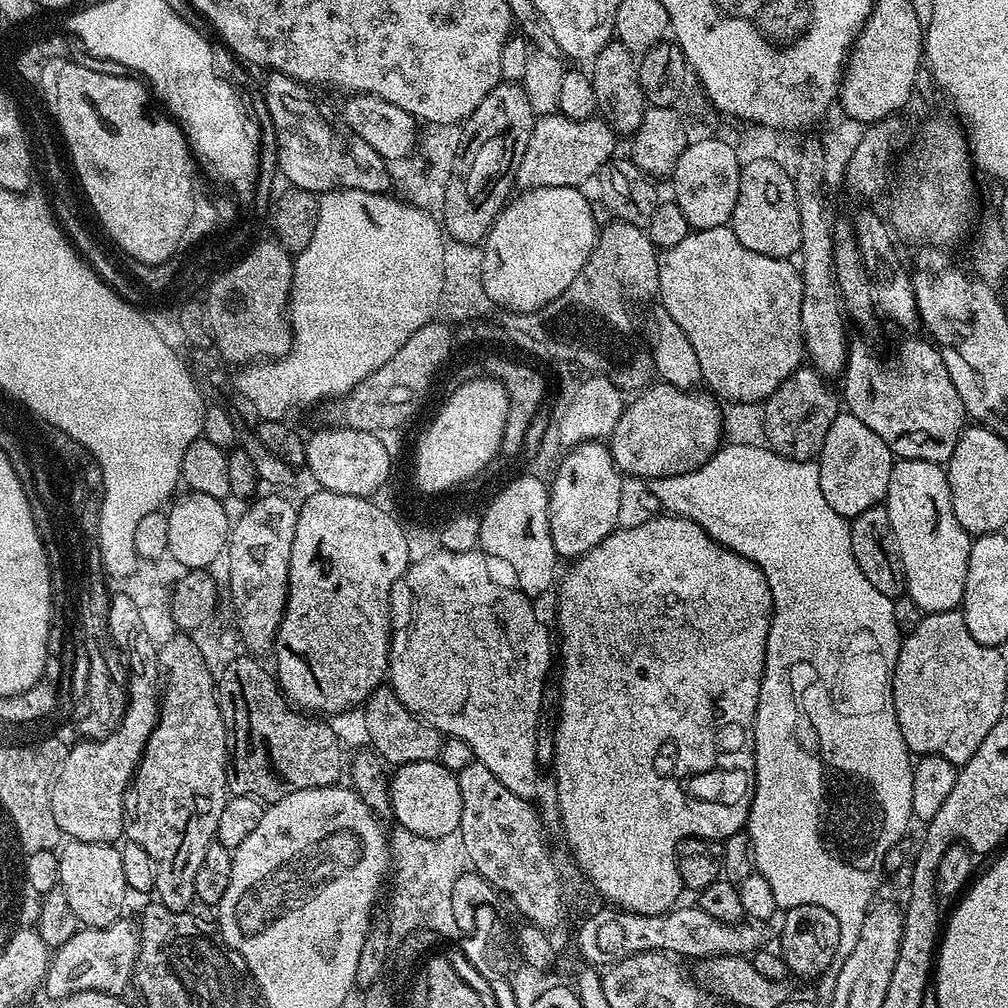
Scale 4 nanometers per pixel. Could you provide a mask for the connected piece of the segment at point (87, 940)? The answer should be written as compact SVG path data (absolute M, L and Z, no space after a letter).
M128 918L115 920L105 928L81 927L68 944L51 953L48 969L60 968L60 960L72 960L72 988L68 988L68 980L64 980L64 976L56 980L56 984L60 984L69 996L79 992L108 992L111 996L123 997L134 980L140 938L137 925L133 921L131 924Z

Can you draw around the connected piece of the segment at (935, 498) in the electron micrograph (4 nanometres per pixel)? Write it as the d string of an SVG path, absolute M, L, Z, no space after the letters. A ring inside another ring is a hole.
M897 459L892 465L886 507L900 547L906 595L924 614L959 609L964 599L972 540L954 514L947 471L925 460Z

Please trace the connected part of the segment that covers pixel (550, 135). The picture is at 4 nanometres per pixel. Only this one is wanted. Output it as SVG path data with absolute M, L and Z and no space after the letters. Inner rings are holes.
M544 114L532 125L530 142L518 166L515 187L580 188L607 162L616 148L617 133L604 118L571 120L561 114Z

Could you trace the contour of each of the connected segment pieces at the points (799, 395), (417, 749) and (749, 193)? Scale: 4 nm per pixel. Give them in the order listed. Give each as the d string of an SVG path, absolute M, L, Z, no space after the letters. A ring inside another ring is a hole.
M810 366L797 368L790 378L782 382L763 405L767 447L788 460L803 463L811 463L819 457L830 424L842 408L837 391L835 394L827 384Z
M391 686L375 688L362 705L364 711L364 728L368 731L368 740L377 756L392 766L436 760L440 754L442 736L432 725L424 723L416 713L396 696Z
M754 158L749 164L747 161L741 167L738 198L734 202L730 227L746 250L779 260L795 257L801 251L798 198L793 182L782 167L761 158Z

